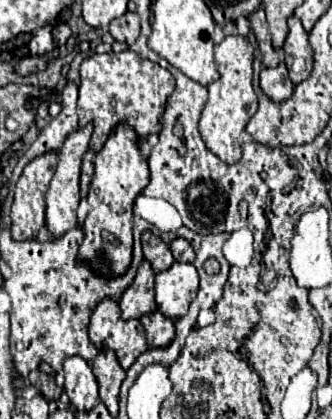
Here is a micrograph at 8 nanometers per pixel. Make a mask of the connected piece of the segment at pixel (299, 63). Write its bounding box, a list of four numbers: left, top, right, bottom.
[284,16,314,84]

